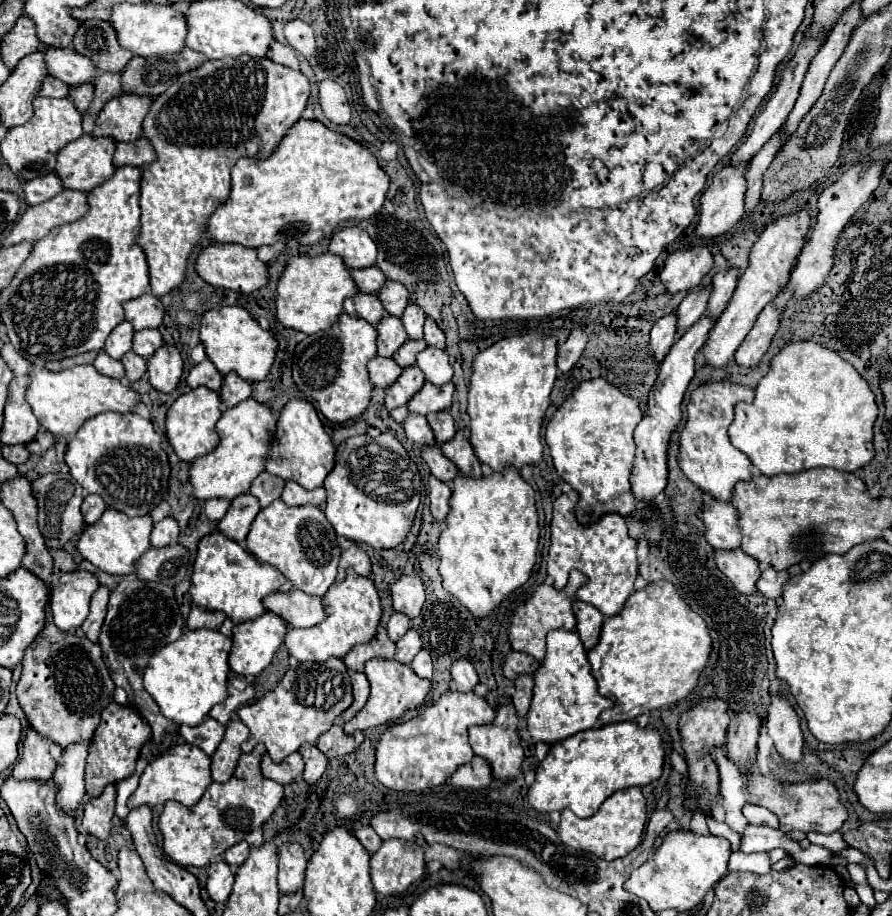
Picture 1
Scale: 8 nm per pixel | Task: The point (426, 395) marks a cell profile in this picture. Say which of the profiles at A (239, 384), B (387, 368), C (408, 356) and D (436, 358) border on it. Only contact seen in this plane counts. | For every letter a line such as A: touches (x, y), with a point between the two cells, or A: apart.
A: apart
B: apart
C: apart
D: touches (436, 385)

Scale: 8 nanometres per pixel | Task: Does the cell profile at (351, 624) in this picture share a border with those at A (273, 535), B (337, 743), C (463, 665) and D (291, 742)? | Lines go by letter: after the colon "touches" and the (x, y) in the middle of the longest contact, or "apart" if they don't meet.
A: touches (328, 589)
B: apart
C: apart
D: touches (324, 661)

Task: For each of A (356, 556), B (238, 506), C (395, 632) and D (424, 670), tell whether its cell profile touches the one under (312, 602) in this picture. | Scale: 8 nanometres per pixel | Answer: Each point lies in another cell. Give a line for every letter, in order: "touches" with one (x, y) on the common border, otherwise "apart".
A: apart
B: apart
C: apart
D: apart

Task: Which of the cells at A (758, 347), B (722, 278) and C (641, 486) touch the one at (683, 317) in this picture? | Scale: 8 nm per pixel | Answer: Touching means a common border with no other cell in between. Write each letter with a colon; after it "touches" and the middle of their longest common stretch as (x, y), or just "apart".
A: apart
B: touches (707, 300)
C: touches (691, 326)

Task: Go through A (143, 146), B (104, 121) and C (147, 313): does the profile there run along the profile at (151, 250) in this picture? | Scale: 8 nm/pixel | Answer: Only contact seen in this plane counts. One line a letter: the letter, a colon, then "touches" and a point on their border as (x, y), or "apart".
A: touches (153, 149)
B: touches (146, 116)
C: touches (154, 294)

